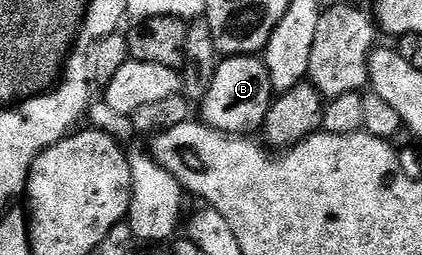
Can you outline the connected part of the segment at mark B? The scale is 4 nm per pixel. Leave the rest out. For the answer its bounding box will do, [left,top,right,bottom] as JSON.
[200,55,275,136]

